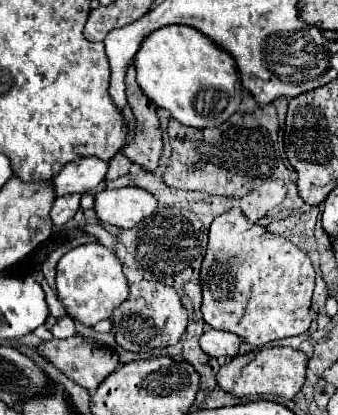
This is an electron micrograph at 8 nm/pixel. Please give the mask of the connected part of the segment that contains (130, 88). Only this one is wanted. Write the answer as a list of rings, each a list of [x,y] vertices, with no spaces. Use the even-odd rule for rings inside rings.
[[[133,63],[126,72],[125,84],[128,105],[132,107],[132,113],[136,117],[136,133],[122,151],[130,161],[146,169],[156,169],[162,153],[160,123],[156,115],[156,105],[152,105],[152,101],[148,101],[148,97],[144,97],[138,87]]]

